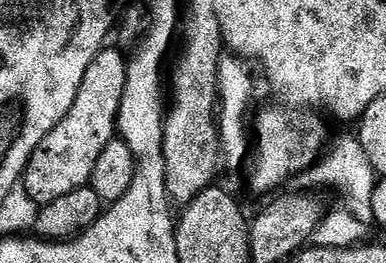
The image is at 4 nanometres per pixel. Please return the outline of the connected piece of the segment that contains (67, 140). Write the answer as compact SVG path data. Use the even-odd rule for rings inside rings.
M103 48L91 60L91 68L83 76L83 84L79 84L79 92L75 96L75 104L43 136L43 140L35 148L31 160L25 165L23 185L29 195L37 202L38 207L51 204L51 200L59 200L59 196L67 196L67 192L75 192L75 188L90 185L95 172L95 162L99 160L109 142L114 141L117 134L117 113L123 100L123 88L127 80L126 55L117 50Z

